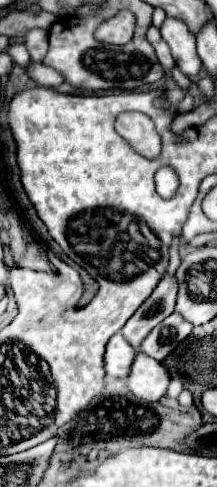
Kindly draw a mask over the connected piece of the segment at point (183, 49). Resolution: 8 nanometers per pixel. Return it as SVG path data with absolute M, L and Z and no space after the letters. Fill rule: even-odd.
M167 16L165 22L161 24L161 36L165 42L171 46L171 54L179 68L191 78L199 72L201 60L195 52L195 36L189 32L187 24L181 22L179 18Z

